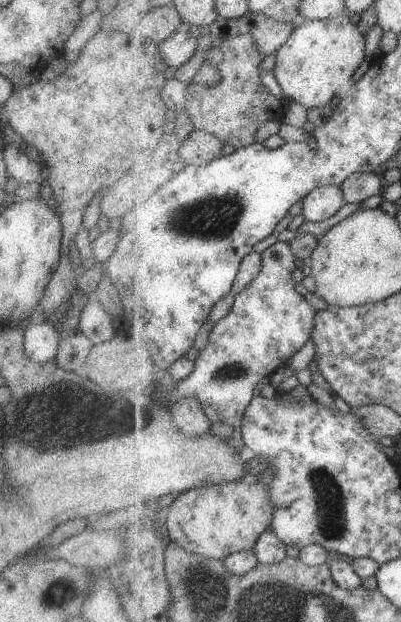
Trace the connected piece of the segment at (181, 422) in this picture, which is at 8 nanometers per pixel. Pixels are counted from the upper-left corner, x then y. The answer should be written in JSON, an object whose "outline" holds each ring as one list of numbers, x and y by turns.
{"outline":[[182,397,170,409,174,426,191,437,200,437,210,432,213,421,203,409,200,399,196,397]]}

